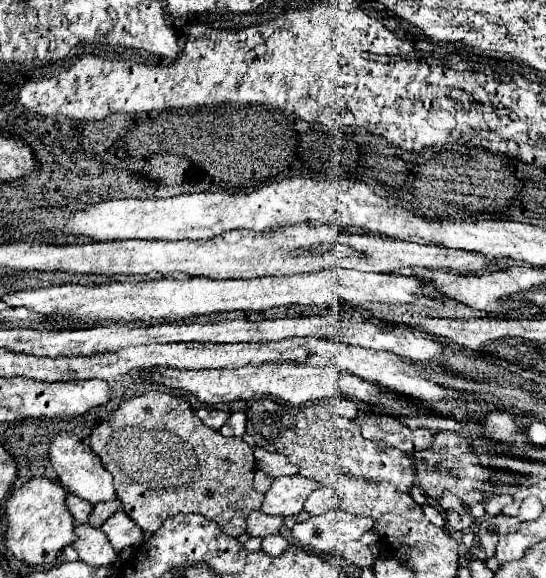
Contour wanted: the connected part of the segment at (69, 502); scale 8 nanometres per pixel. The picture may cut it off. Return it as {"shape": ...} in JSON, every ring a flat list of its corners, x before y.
{"shape":[[72,494,66,498,66,506,68,506,70,514,74,516,76,526,84,524,88,520,88,516,90,516,90,510,92,510,92,504,88,504,86,500,80,500,78,496,72,496]]}

